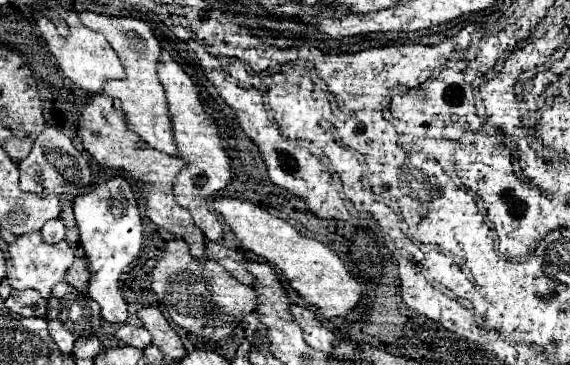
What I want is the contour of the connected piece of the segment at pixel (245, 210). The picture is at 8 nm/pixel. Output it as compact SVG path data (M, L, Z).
M215 197L215 211L225 219L231 227L239 243L245 251L253 251L271 263L281 279L285 279L297 295L315 307L325 319L341 317L349 313L361 299L361 283L347 271L347 265L341 257L337 257L329 247L319 241L307 239L299 235L287 221L273 217L269 211L253 205L251 201L231 199L231 197Z

